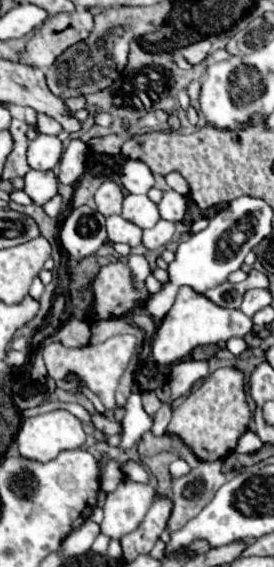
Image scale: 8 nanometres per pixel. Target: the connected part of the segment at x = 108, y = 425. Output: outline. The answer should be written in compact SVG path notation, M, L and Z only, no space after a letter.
M93 413L93 423L95 423L95 427L97 427L103 435L107 435L107 437L111 437L111 435L123 435L123 427L121 427L119 423L111 421L111 419L105 417L105 415Z

